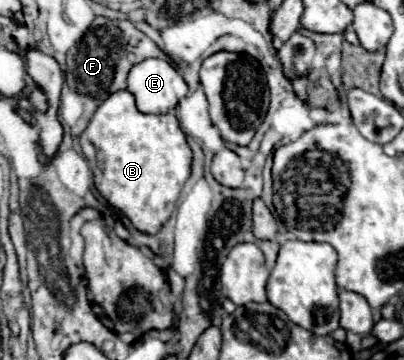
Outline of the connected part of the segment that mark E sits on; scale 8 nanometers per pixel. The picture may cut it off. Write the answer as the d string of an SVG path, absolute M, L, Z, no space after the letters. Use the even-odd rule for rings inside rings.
M142 60L130 70L128 90L136 96L136 106L144 114L168 114L176 110L180 98L188 94L188 84L166 60Z

